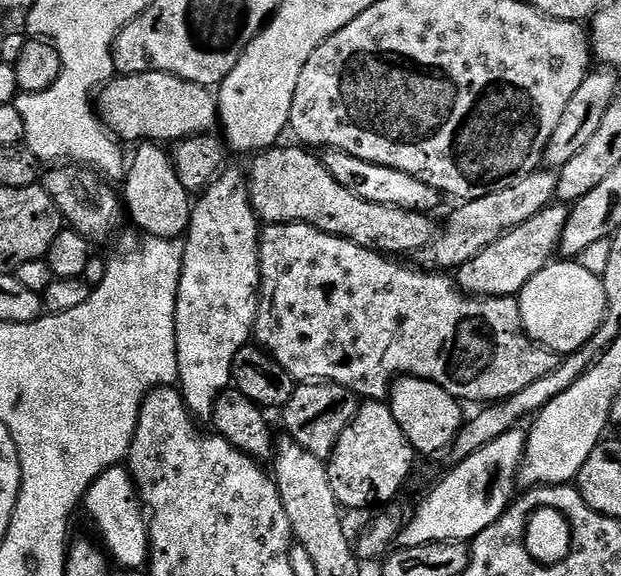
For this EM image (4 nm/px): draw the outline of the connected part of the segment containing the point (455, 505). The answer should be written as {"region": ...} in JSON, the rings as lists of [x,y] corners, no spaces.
{"region":[[[520,427],[512,428],[507,434],[495,438],[483,450],[471,454],[471,458],[454,463],[454,468],[430,490],[425,496],[425,501],[417,508],[417,513],[410,515],[405,522],[405,529],[399,537],[402,548],[423,546],[431,542],[444,540],[464,540],[472,542],[491,522],[495,522],[509,507],[514,499],[513,483],[516,485],[521,471],[521,460],[525,457],[526,433]]]}

